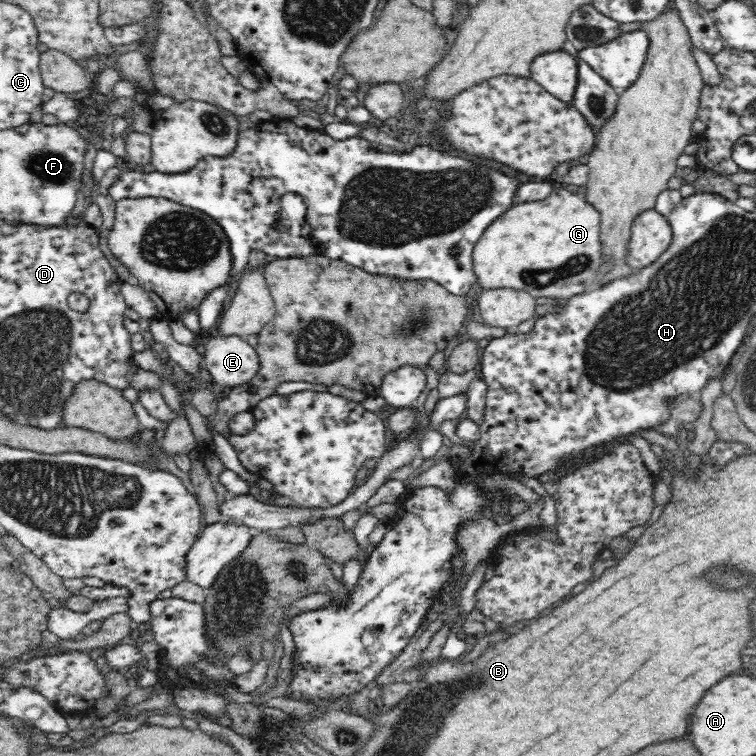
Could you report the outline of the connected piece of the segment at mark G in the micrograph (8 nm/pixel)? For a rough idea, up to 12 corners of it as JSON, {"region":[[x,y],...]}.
{"region":[[554,188],[473,249],[482,289],[598,288],[600,214]]}

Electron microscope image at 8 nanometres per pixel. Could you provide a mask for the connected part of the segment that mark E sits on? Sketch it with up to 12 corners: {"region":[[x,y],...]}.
{"region":[[216,335],[204,362],[222,387],[250,382],[259,369],[256,348],[242,337]]}

